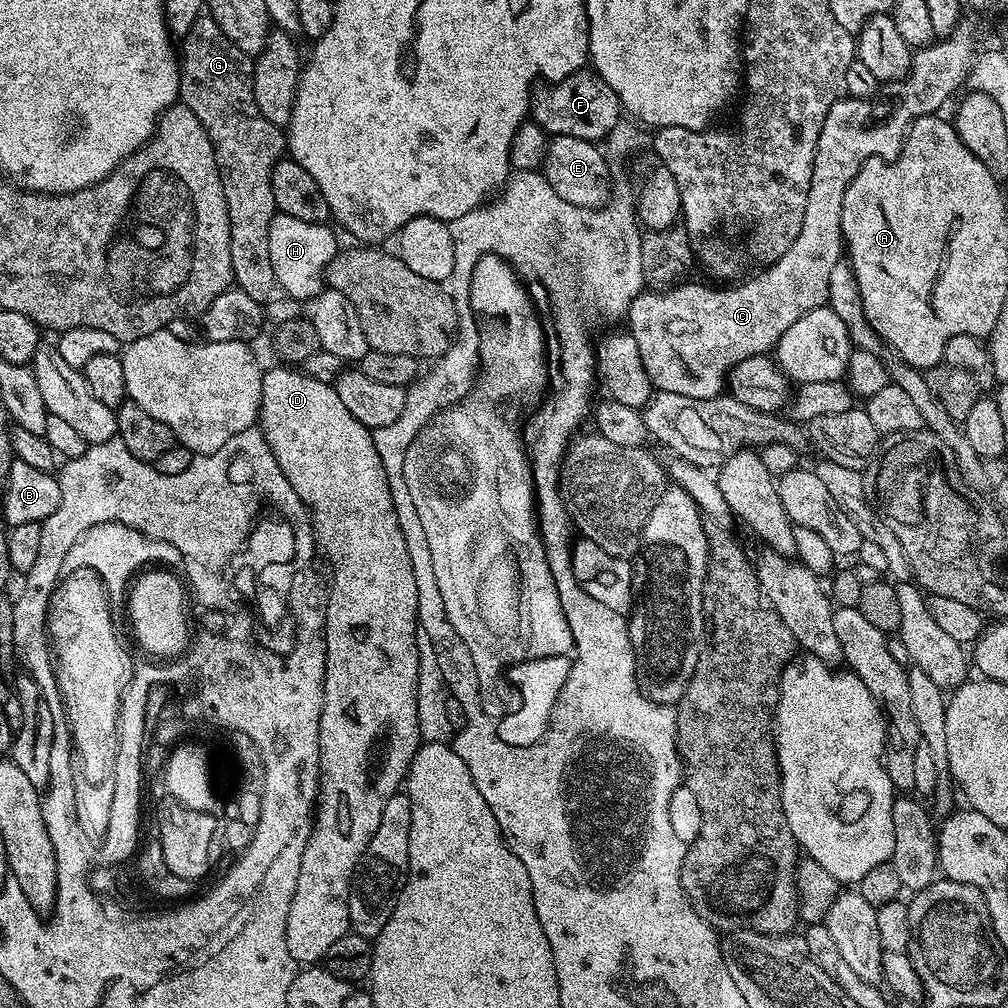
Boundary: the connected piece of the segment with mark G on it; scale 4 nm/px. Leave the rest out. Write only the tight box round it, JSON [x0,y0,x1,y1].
[178,16,286,306]

